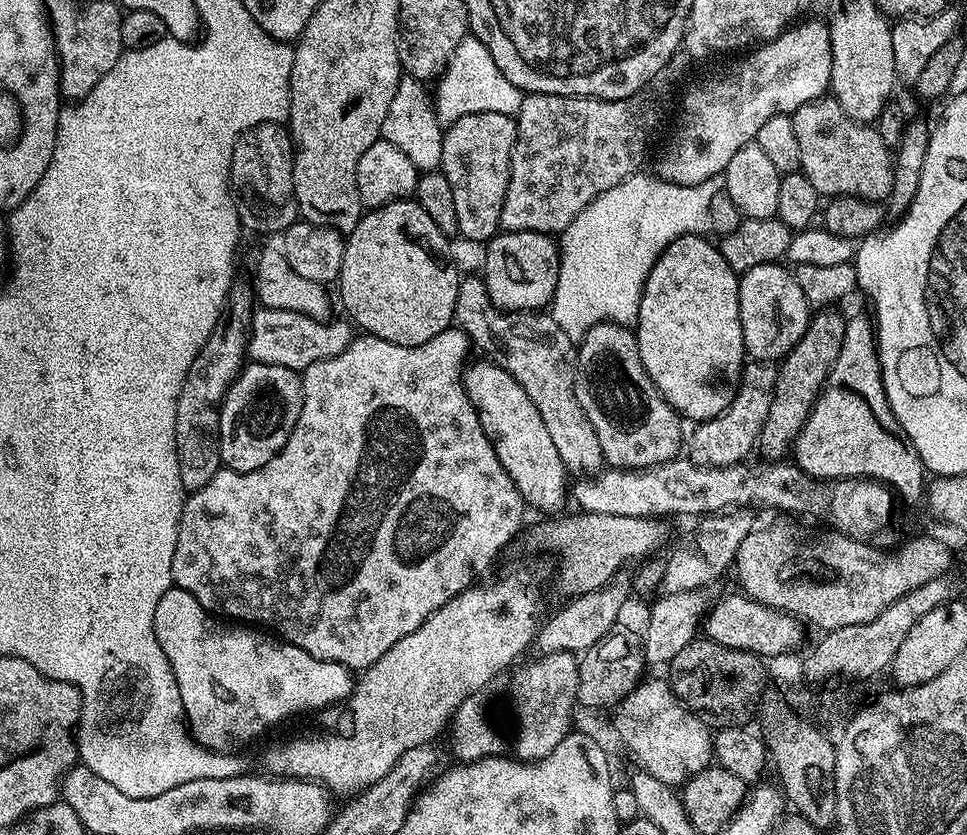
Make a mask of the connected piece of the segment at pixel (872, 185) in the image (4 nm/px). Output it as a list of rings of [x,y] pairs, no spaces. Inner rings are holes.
[[[831,94],[798,106],[791,117],[802,154],[800,171],[810,178],[821,197],[857,196],[863,200],[887,201],[894,182],[894,156],[871,123],[850,118]]]

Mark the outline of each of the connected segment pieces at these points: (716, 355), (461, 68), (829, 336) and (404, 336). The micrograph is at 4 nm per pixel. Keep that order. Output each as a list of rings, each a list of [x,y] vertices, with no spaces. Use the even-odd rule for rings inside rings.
[[[707,235],[678,238],[656,259],[646,278],[634,331],[646,374],[650,374],[662,398],[685,421],[709,420],[730,406],[746,363],[740,321],[740,276]]]
[[[471,34],[458,42],[458,50],[454,50],[450,62],[440,73],[436,86],[434,103],[436,117],[441,126],[458,122],[458,118],[466,118],[466,114],[493,112],[515,117],[525,97],[525,93],[518,86],[514,86],[514,82],[510,82],[510,78],[506,78],[502,70],[498,70],[487,43]]]
[[[829,306],[813,311],[802,338],[798,338],[796,345],[779,361],[770,414],[766,414],[758,441],[758,452],[764,455],[761,457],[776,462],[784,456],[787,448],[789,451],[793,447],[796,433],[828,383],[828,375],[834,362],[838,362],[838,354],[842,354],[842,342],[846,338],[846,316],[840,310],[839,307]]]
[[[415,198],[406,200],[395,200],[389,204],[383,204],[381,208],[373,208],[365,211],[361,215],[360,220],[354,226],[354,230],[347,233],[344,241],[344,253],[342,254],[342,266],[340,277],[338,279],[338,287],[340,286],[340,304],[348,311],[347,319],[361,333],[377,336],[386,342],[394,342],[398,346],[422,346],[426,342],[430,342],[430,338],[434,338],[434,334],[442,334],[442,330],[446,330],[453,323],[456,314],[456,299],[458,298],[458,286],[462,279],[462,272],[456,269],[456,260],[452,257],[452,248],[449,237],[442,234],[442,230],[438,230],[437,224],[430,218],[430,214],[426,214],[426,210],[422,210],[420,201]]]

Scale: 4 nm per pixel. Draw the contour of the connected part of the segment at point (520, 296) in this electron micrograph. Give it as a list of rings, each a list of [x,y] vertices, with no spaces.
[[[506,232],[487,241],[482,279],[493,304],[505,312],[535,312],[551,305],[560,273],[560,245],[546,232]]]

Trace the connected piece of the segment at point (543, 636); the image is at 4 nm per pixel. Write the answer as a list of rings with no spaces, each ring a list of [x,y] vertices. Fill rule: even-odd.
[[[619,582],[605,584],[604,587],[593,592],[584,592],[581,596],[571,597],[564,605],[541,623],[534,641],[537,653],[570,652],[583,654],[587,648],[594,646],[606,635],[610,629],[617,627],[620,611],[624,608],[624,599],[629,589],[623,588]],[[628,591],[628,592],[627,592]]]

